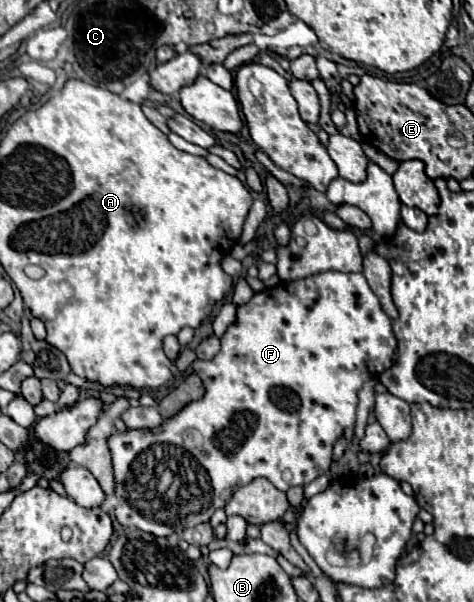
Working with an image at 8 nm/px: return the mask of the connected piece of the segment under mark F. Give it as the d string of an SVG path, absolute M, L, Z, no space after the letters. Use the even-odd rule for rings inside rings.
M336 270L320 272L320 274L312 274L312 276L308 276L308 278L294 280L294 282L280 282L280 284L276 284L274 288L264 288L262 292L256 292L256 294L250 298L250 302L238 306L238 310L236 310L236 320L234 320L234 324L230 324L230 328L228 328L226 334L220 338L220 342L222 342L222 350L220 350L212 360L196 360L196 362L192 364L194 372L202 378L204 388L206 388L206 394L204 394L200 400L186 404L178 414L174 414L174 416L162 420L162 424L156 426L156 428L150 428L150 430L134 430L134 428L126 428L126 432L114 432L114 434L108 438L108 448L110 448L110 454L112 454L112 466L114 466L116 498L118 498L118 504L116 504L116 520L118 520L122 526L136 526L138 530L150 532L150 534L154 534L154 536L170 536L170 534L182 532L182 530L186 530L186 528L194 528L196 524L204 524L204 522L208 522L210 516L212 516L218 508L224 508L224 506L226 506L226 502L232 498L232 494L234 494L236 488L246 486L248 482L252 482L252 480L258 478L258 476L268 478L276 488L278 488L278 484L282 484L284 488L290 488L290 486L306 486L308 482L312 482L314 478L318 478L320 474L324 474L324 472L330 468L330 462L332 462L332 444L334 444L336 438L344 432L344 428L356 424L358 392L360 392L360 388L362 388L362 384L368 382L368 380L372 380L372 378L376 378L382 370L388 370L388 368L394 364L394 362L392 362L392 356L394 356L394 350L396 350L396 336L394 336L394 332L392 332L392 320L390 320L390 318L386 316L386 312L380 308L380 302L378 302L378 298L376 298L376 294L370 290L370 286L368 286L364 274L344 274L344 272L336 272Z

